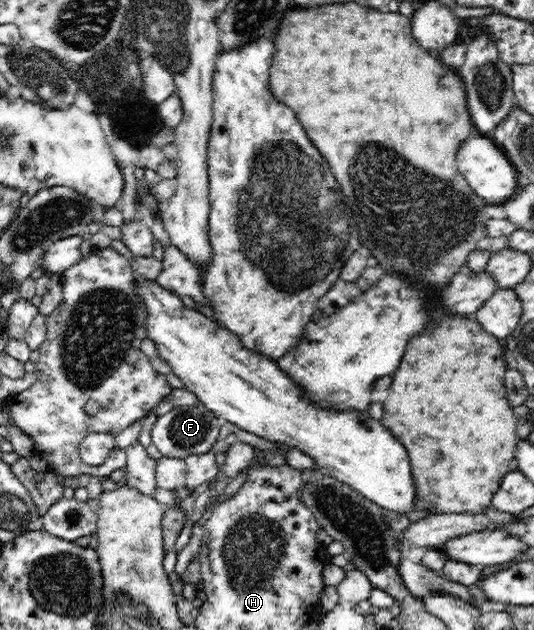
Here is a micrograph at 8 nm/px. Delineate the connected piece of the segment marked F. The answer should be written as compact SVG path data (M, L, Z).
M203 403L195 407L173 407L157 417L151 428L152 444L165 458L184 460L191 454L203 454L212 450L224 420L217 418Z

